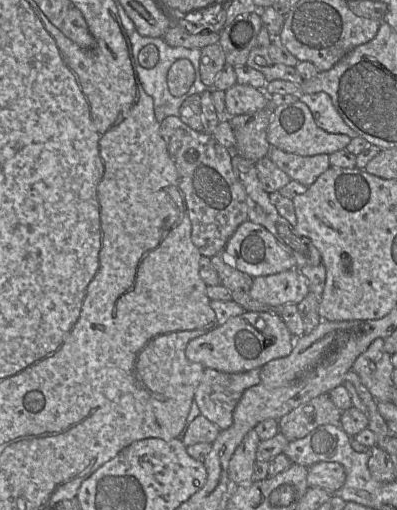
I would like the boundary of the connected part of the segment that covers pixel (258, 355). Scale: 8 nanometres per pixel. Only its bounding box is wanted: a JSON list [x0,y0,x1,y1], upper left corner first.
[186,311,295,373]

